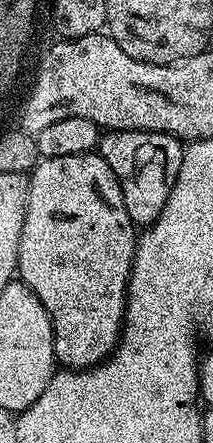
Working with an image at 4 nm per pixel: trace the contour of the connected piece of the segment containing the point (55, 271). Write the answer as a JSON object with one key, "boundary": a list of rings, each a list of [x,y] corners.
{"boundary":[[[88,152],[87,154],[75,154],[67,158],[51,158],[41,160],[29,176],[29,197],[27,198],[27,210],[23,218],[23,230],[19,238],[19,258],[17,259],[17,271],[20,283],[26,284],[43,302],[47,314],[51,318],[53,327],[53,354],[56,363],[65,370],[80,370],[82,368],[94,368],[96,364],[106,360],[113,353],[121,338],[121,326],[125,322],[125,295],[129,289],[129,275],[133,269],[133,259],[137,249],[138,229],[131,222],[127,214],[127,206],[123,206],[123,194],[119,190],[119,182],[115,174],[111,174],[111,166],[103,162],[99,154]]]}

